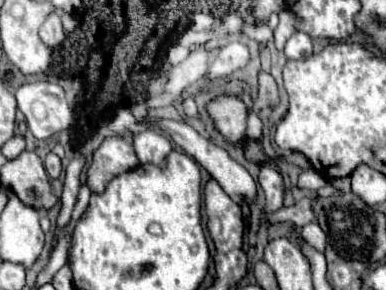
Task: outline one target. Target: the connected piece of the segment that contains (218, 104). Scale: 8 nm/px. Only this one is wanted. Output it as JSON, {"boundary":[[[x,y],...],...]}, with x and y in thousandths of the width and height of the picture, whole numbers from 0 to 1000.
{"boundary":[[[565,334],[544,355],[539,390],[570,459],[591,486],[632,486],[637,459],[637,369],[622,334]]]}

